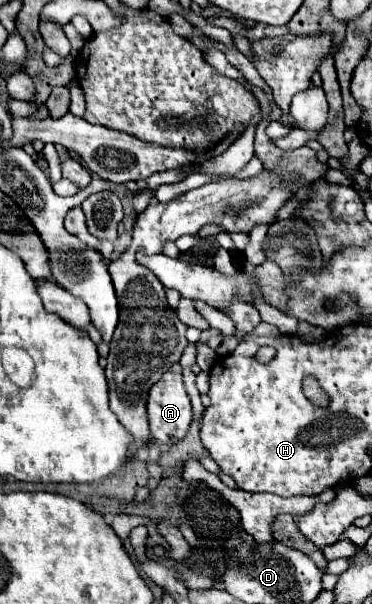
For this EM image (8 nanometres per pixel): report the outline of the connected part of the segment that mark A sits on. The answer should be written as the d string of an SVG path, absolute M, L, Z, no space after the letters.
M167 371L149 389L147 417L151 435L163 445L173 445L187 435L193 409L181 375Z

